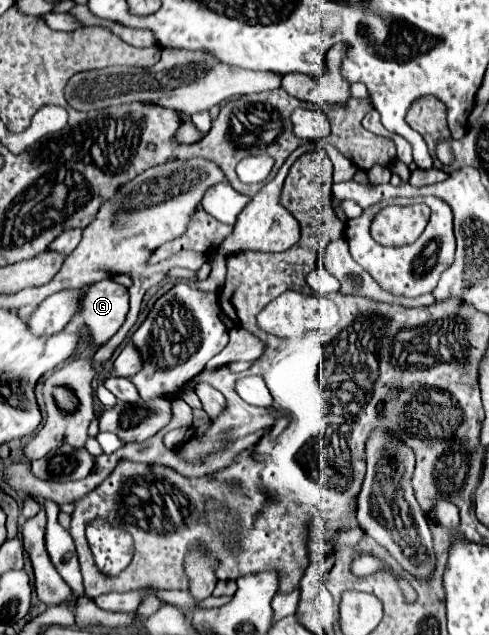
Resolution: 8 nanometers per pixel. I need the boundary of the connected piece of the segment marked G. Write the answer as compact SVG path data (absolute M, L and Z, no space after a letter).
M102 279L86 285L80 301L80 317L98 349L122 327L128 313L128 289L112 279Z

